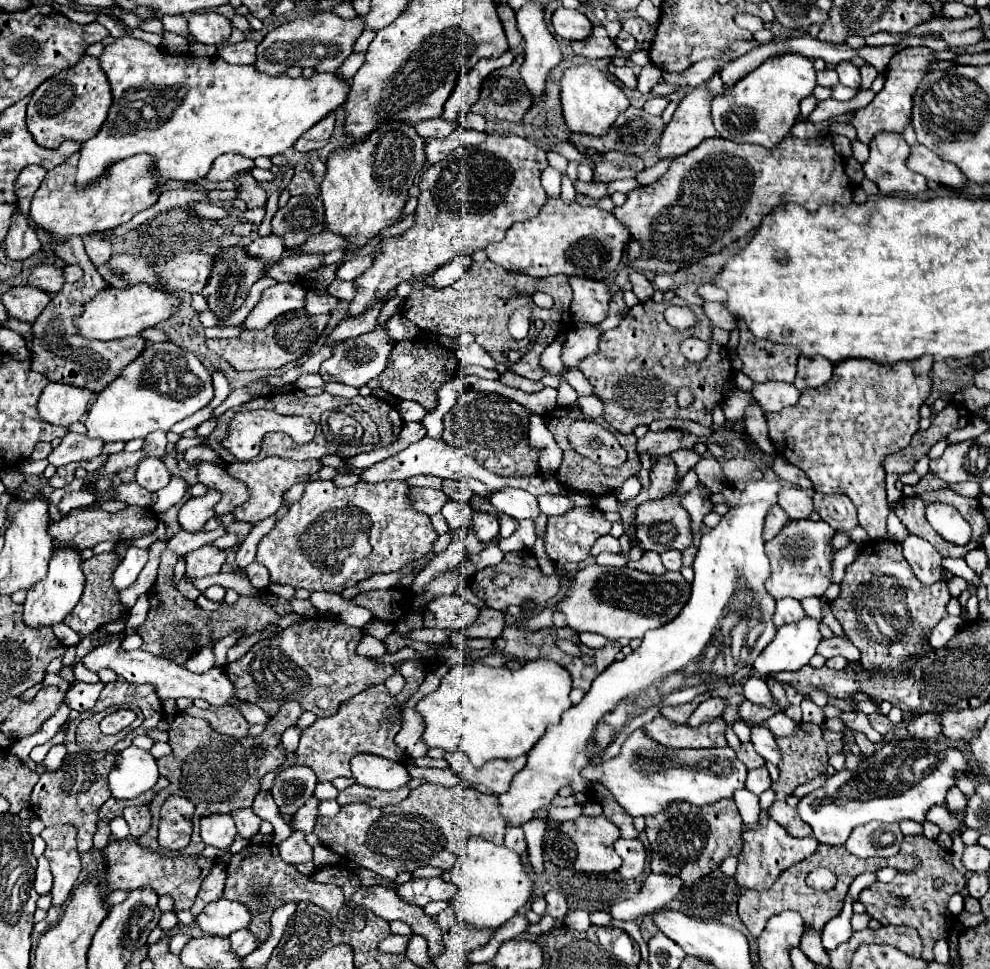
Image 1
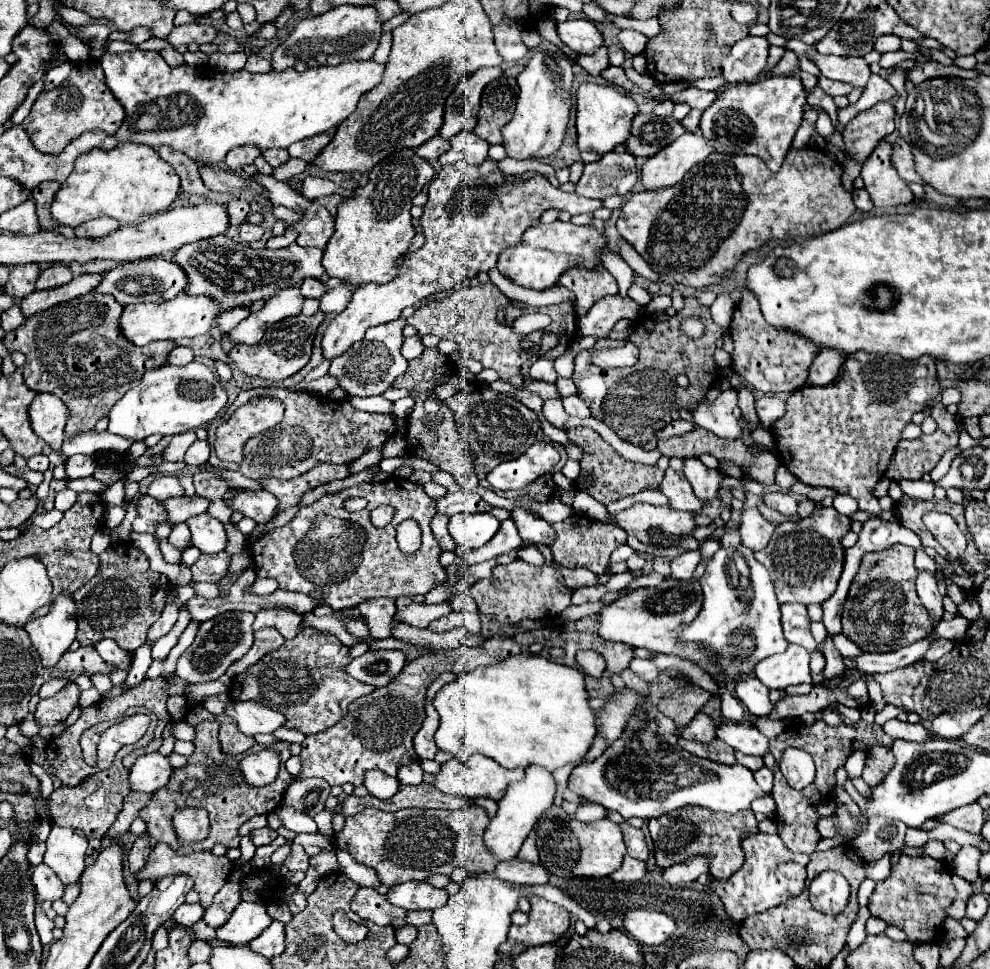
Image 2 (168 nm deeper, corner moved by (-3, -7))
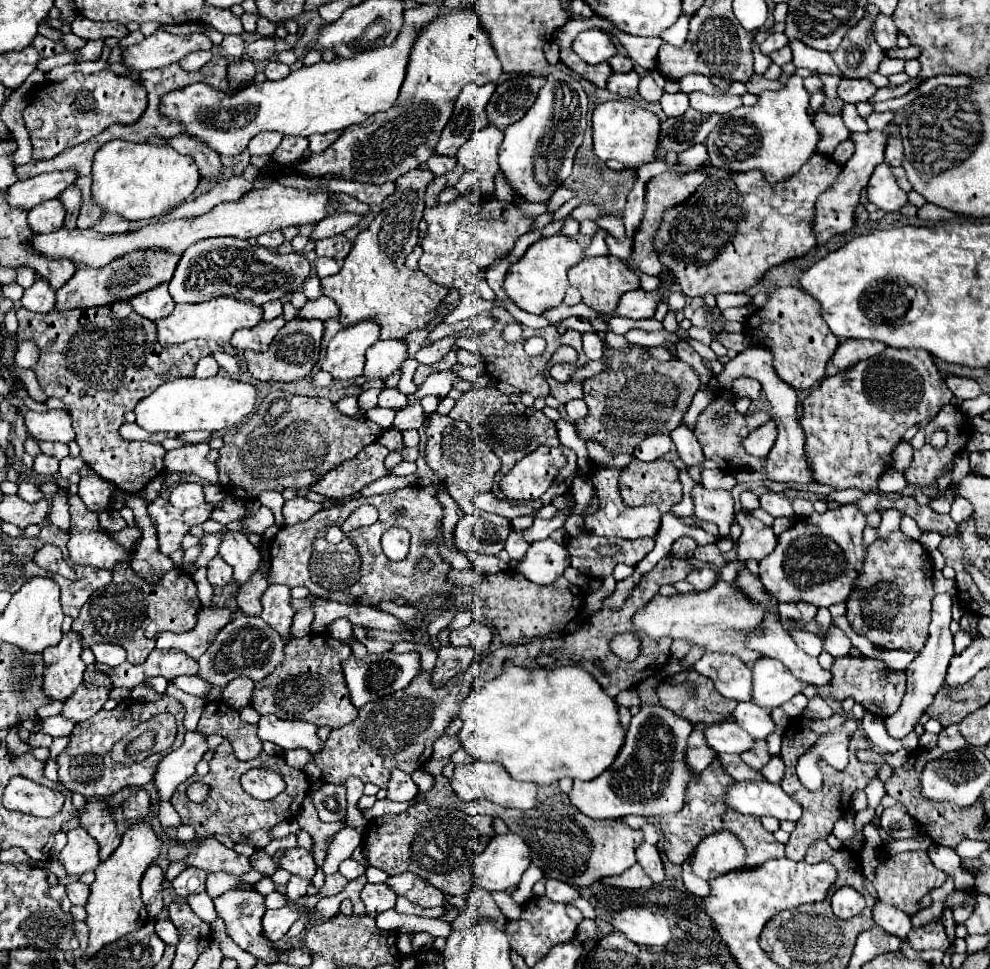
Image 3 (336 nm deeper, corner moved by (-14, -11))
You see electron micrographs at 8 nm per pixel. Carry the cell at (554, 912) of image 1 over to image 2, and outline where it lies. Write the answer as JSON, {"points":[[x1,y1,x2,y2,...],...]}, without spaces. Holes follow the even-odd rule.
{"points":[[531,896,529,902,529,922,525,926,511,926,507,942,501,944,497,952,509,952,517,942,523,942,527,946,553,944,567,932,571,916,563,906,553,904,541,896]]}

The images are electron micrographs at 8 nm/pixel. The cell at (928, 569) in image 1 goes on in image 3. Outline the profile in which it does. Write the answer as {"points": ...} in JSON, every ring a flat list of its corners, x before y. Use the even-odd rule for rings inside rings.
{"points":[[936,594,934,600,932,600,932,622,930,622,930,636,928,636,928,642,926,646,922,648,922,652,910,662,908,670,906,670,906,676,908,676,908,690,902,698,902,704,898,708,896,714,884,718,884,726,888,730,888,734,896,740,902,740,906,738,914,726,918,724,920,716,924,714,924,710,932,704,936,692,940,690,942,686,942,680,946,676,946,668,948,668,948,662,954,654,954,644,952,644,952,634,950,634,950,622,952,622,952,596,950,594]]}

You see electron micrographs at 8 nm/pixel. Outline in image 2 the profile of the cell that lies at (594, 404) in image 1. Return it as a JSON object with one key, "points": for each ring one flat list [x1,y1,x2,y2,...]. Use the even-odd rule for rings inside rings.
{"points":[[569,396,563,400,563,406,565,406,565,412,569,416,577,416,577,418,591,418,591,410,589,406,579,398,579,396]]}

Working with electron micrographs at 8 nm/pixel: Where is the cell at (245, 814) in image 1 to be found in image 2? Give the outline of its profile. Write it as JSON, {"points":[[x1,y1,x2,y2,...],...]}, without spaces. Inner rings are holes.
{"points":[[269,826,265,828,257,828,253,832,249,832,249,838,255,846,263,846,263,844,271,844,275,840,275,830,271,830]]}

